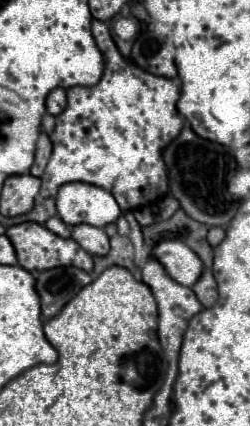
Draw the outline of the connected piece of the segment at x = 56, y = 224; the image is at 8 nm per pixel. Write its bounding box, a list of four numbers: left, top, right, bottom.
[45,217,69,237]

